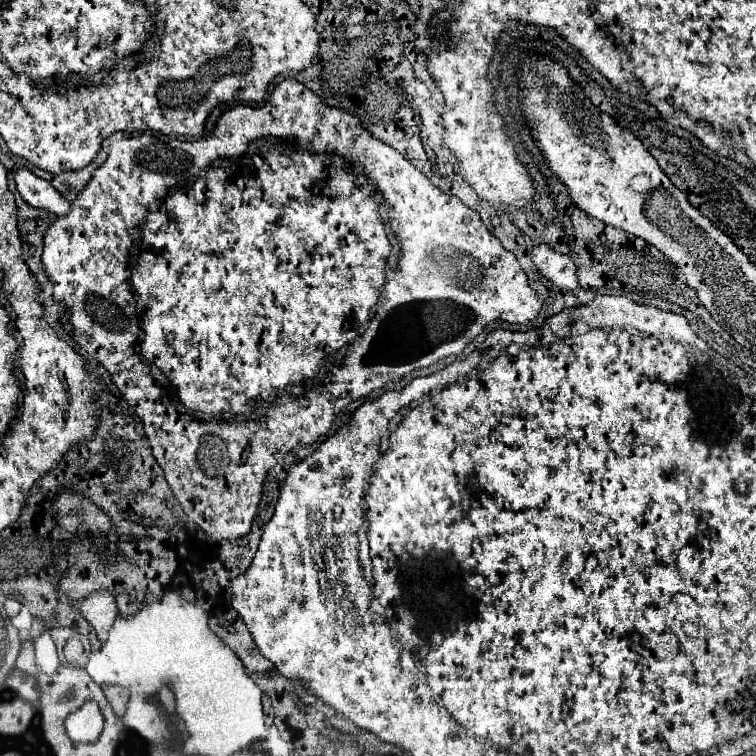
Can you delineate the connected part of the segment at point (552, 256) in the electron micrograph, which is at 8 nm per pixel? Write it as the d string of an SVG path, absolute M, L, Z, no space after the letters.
M546 243L532 247L532 261L540 269L540 273L550 279L554 285L562 289L578 289L578 275L576 275L576 263L570 255L564 255L556 249L552 249Z

